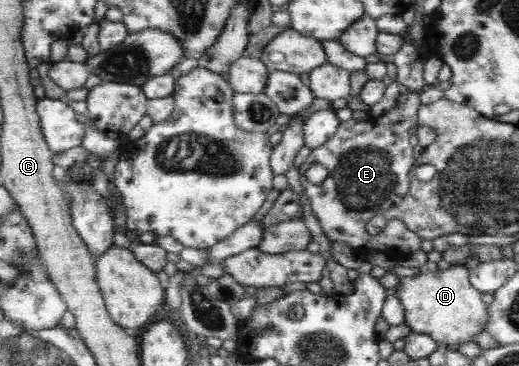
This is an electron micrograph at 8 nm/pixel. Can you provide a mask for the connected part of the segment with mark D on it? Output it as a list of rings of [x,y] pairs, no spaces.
[[[463,263],[434,272],[422,268],[414,276],[402,277],[395,289],[404,306],[405,324],[416,333],[429,335],[438,344],[454,349],[462,343],[472,343],[488,325],[488,304],[482,299],[482,292],[472,286],[470,269]]]

